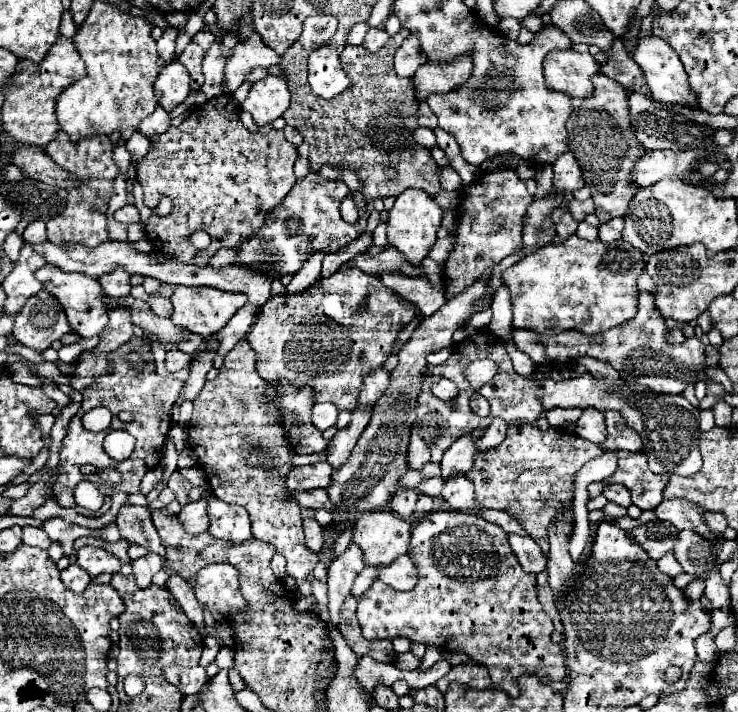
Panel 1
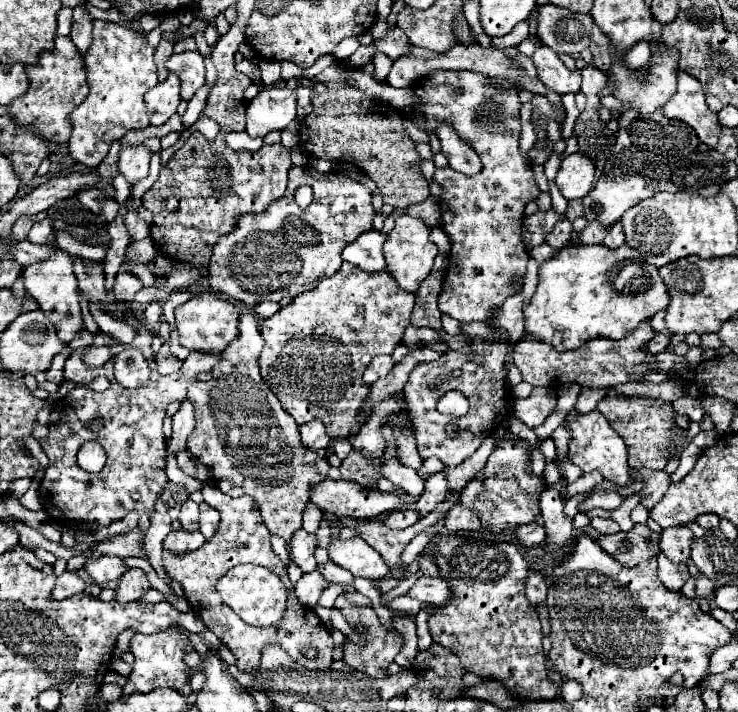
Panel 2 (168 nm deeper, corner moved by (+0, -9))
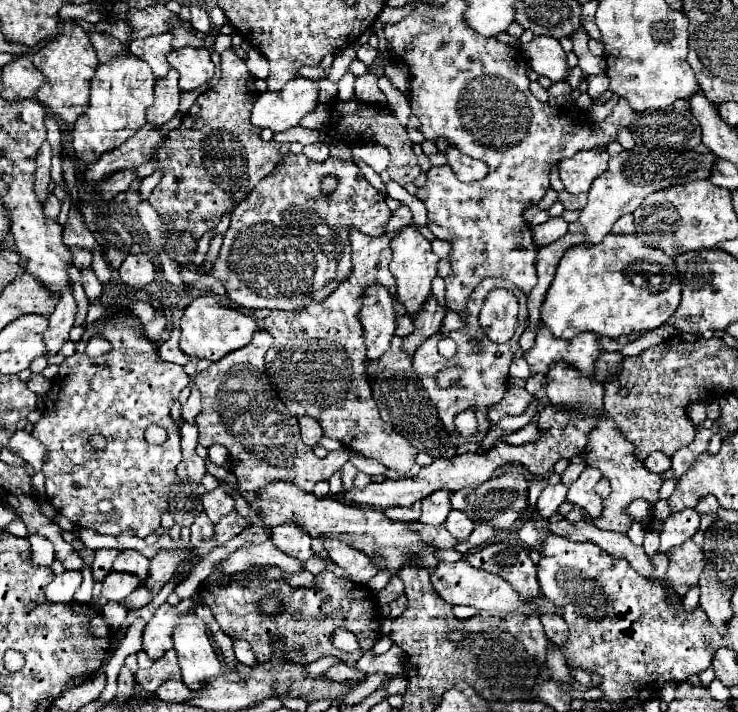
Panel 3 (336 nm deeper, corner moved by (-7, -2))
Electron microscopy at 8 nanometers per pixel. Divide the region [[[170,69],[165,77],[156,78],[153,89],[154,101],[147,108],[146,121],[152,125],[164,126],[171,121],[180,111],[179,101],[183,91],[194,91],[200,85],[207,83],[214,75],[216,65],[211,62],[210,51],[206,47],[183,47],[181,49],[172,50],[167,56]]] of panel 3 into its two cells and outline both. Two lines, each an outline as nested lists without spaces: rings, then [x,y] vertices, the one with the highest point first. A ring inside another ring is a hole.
[[[183,47],[172,50],[167,56],[170,68],[178,72],[181,92],[194,91],[207,83],[214,75],[216,65],[211,62],[210,51],[206,47]]]
[[[170,68],[165,77],[156,78],[153,89],[154,101],[146,112],[147,123],[164,126],[171,121],[180,111],[181,93],[176,69]]]

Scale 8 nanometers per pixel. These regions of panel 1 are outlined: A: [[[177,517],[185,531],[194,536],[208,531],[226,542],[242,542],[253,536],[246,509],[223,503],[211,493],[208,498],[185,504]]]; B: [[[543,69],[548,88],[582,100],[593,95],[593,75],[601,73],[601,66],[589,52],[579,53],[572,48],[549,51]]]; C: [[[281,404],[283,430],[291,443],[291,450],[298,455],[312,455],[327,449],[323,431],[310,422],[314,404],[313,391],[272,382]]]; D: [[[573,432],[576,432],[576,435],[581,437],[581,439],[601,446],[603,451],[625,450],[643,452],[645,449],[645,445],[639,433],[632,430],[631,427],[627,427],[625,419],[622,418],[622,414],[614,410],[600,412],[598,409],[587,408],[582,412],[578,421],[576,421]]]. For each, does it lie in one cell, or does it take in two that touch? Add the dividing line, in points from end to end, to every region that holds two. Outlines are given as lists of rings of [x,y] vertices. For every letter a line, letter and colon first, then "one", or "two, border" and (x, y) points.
A: two, border (208, 498), (205, 509), (208, 513), (208, 530)
B: one
C: one
D: two, border (605, 412), (604, 422), (607, 437), (601, 445)

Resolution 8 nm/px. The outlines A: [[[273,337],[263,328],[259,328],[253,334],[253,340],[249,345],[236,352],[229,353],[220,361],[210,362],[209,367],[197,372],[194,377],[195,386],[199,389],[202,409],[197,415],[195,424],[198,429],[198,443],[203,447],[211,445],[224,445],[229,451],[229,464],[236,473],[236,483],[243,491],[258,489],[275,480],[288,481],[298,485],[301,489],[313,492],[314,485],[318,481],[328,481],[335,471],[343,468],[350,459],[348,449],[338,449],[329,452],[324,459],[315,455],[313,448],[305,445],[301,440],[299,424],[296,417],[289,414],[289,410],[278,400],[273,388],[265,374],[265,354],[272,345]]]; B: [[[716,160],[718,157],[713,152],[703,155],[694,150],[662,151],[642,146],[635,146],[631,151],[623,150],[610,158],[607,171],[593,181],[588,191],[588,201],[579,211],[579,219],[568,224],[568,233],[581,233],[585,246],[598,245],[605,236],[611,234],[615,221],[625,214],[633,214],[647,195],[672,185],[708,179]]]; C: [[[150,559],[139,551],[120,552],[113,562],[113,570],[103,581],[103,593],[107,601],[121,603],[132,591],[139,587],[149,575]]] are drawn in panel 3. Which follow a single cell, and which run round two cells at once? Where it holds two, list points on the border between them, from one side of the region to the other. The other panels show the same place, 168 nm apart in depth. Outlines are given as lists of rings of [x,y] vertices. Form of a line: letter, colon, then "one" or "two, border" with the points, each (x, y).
A: one
B: one
C: two, border (114, 570), (129, 572), (139, 580)

